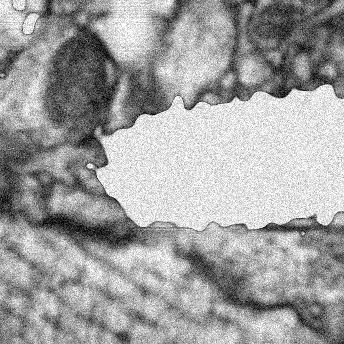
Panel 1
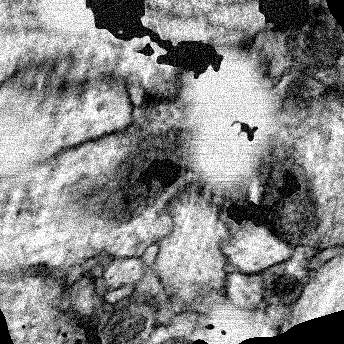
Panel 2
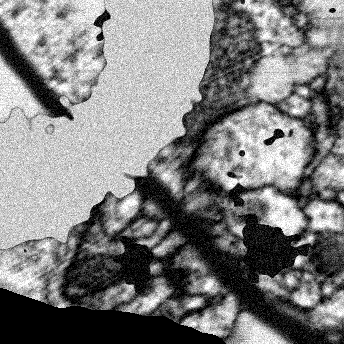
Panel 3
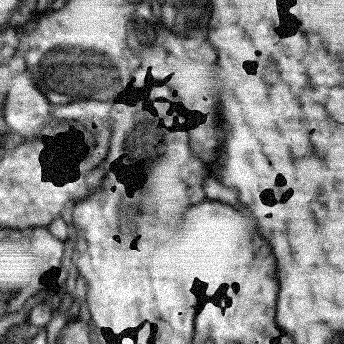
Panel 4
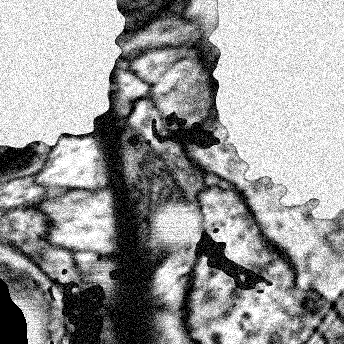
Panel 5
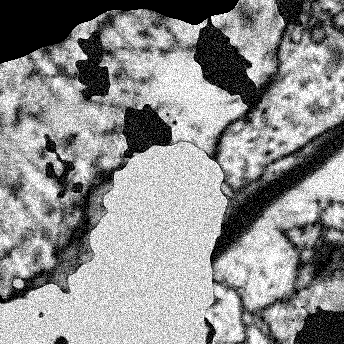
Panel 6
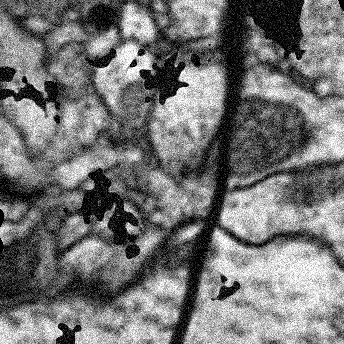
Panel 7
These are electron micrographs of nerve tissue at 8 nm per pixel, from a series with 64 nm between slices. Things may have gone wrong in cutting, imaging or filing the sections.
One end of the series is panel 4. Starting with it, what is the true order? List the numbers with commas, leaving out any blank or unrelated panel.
4, 1, 2, 5, 6, 3, 7

